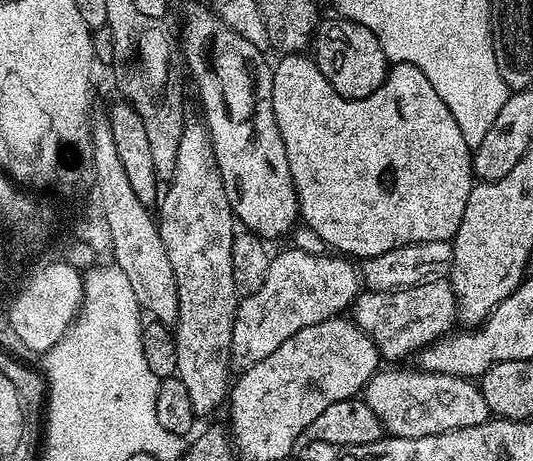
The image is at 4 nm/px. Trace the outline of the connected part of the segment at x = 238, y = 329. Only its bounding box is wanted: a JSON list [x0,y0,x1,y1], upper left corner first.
[232,249,363,367]

